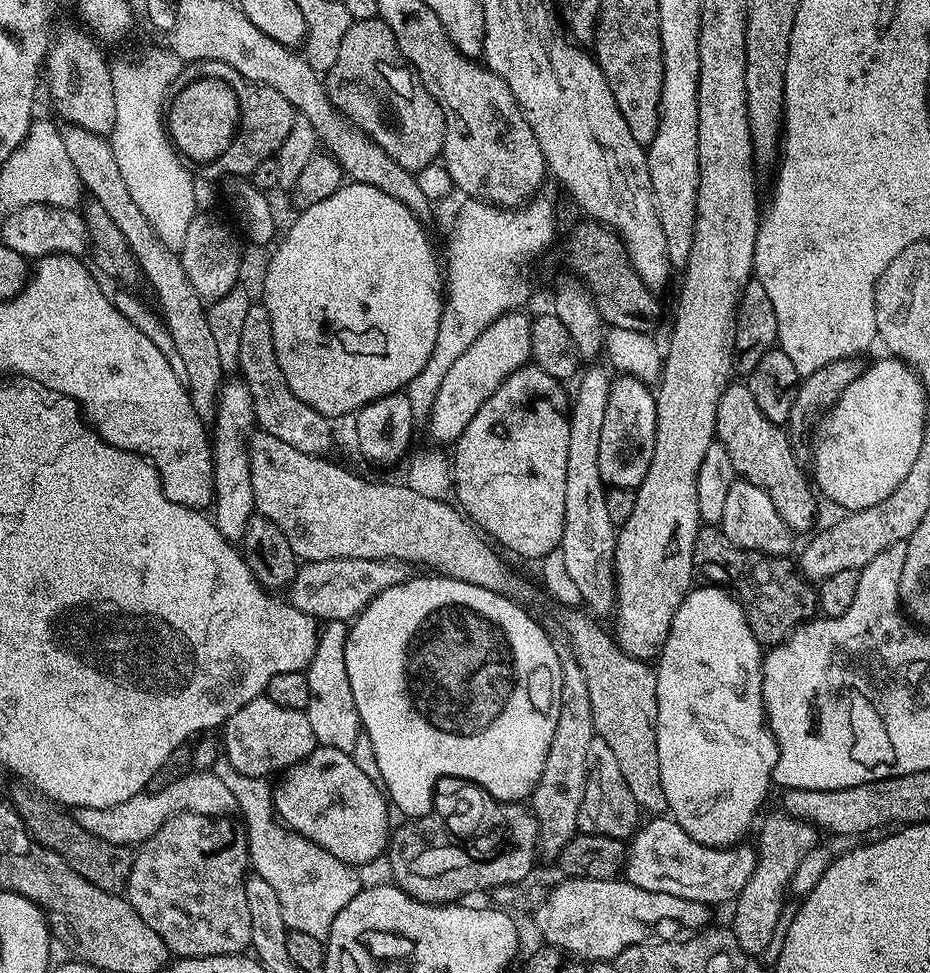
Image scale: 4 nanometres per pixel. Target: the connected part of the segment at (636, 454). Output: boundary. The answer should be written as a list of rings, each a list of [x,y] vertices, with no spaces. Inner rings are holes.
[[[621,375],[613,379],[610,398],[606,402],[606,418],[602,418],[602,442],[598,442],[598,470],[602,474],[608,488],[640,487],[642,478],[646,478],[646,470],[650,466],[650,458],[654,454],[656,441],[656,397],[649,385],[633,376]]]

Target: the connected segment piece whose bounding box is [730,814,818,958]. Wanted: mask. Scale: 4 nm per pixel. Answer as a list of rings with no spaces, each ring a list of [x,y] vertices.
[[[777,814],[772,816],[760,828],[760,844],[754,874],[750,874],[750,882],[742,890],[742,894],[734,901],[736,913],[732,916],[730,927],[738,938],[738,946],[748,956],[763,957],[763,952],[777,939],[776,927],[780,924],[780,911],[784,908],[784,892],[789,891],[794,870],[798,870],[798,862],[806,858],[811,848],[817,847],[817,829],[793,816]]]

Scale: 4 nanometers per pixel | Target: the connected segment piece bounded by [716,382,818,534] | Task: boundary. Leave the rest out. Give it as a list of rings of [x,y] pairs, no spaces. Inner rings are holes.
[[[729,383],[722,394],[722,402],[718,402],[716,440],[726,446],[726,454],[730,454],[730,462],[734,462],[737,477],[766,490],[766,494],[770,494],[770,502],[774,502],[774,510],[778,510],[782,522],[786,522],[793,533],[811,533],[812,523],[816,520],[818,496],[810,483],[809,473],[800,469],[792,453],[793,441],[789,433],[781,425],[770,422],[770,418],[758,410],[758,402],[754,402],[754,394],[750,394],[747,383],[736,383]]]

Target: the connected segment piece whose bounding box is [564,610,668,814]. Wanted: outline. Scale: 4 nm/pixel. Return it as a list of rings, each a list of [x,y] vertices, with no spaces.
[[[572,610],[565,622],[568,631],[567,647],[576,655],[578,666],[582,666],[582,674],[586,678],[586,687],[590,690],[590,710],[594,718],[596,735],[610,746],[618,767],[622,769],[622,778],[626,778],[626,786],[630,794],[634,794],[634,802],[644,814],[664,814],[668,812],[666,794],[662,794],[662,782],[658,770],[658,746],[656,745],[656,719],[658,718],[658,698],[654,687],[654,672],[643,660],[628,656],[616,645],[613,635],[603,628],[591,615],[580,610]]]

